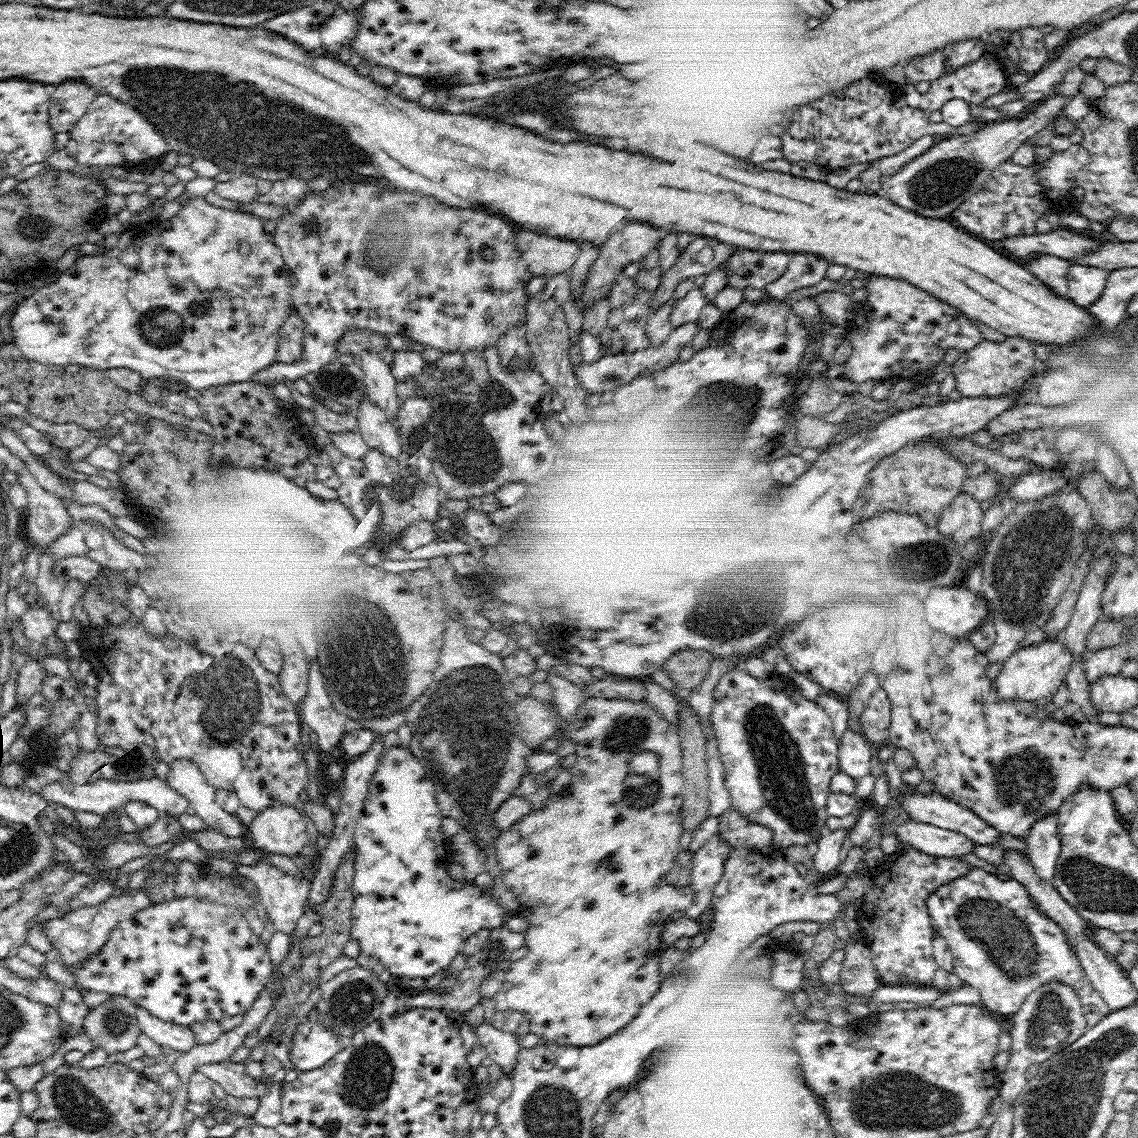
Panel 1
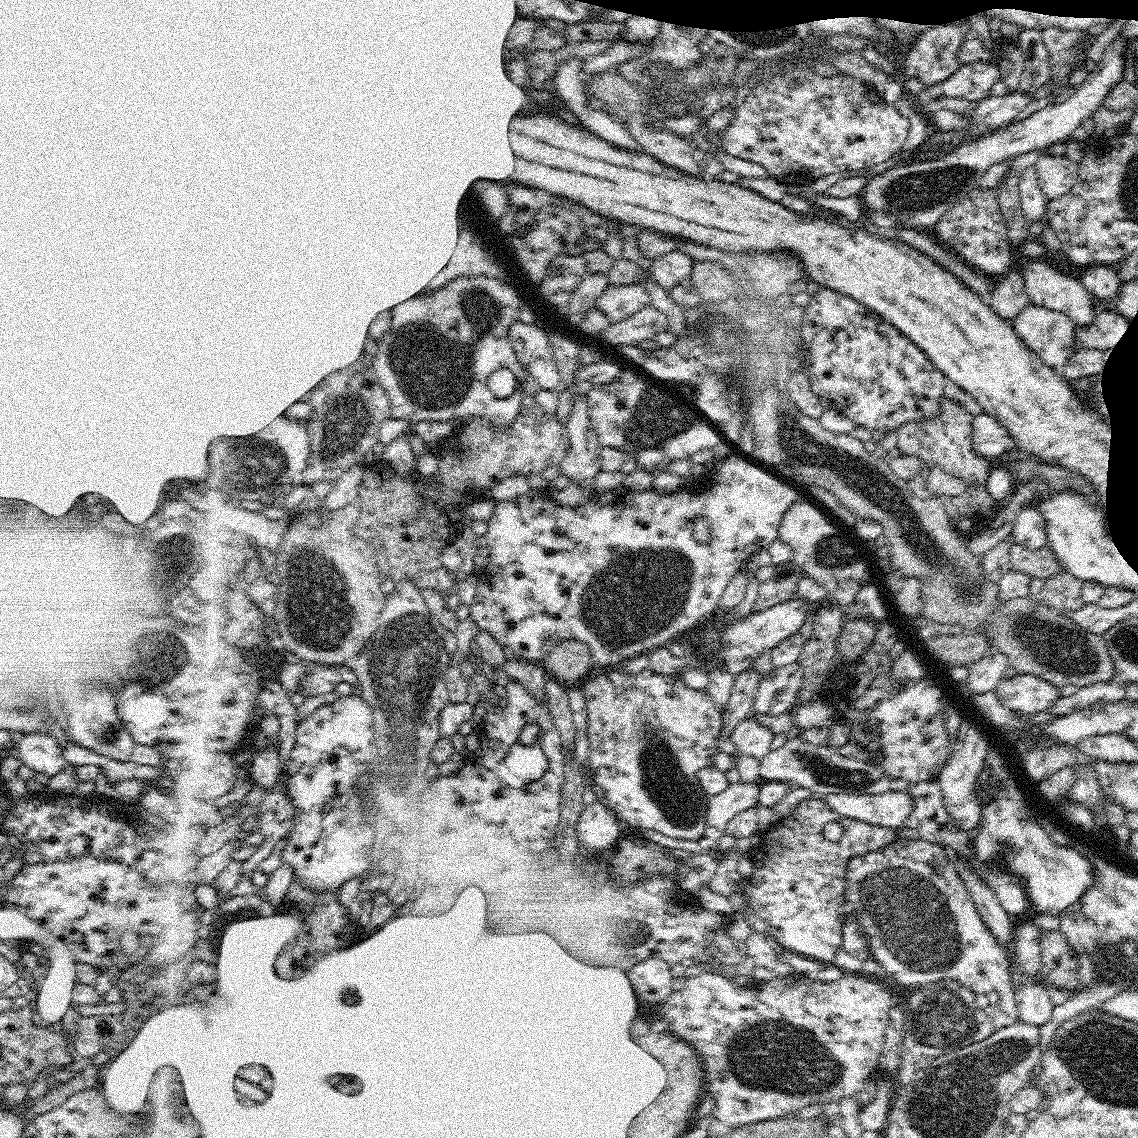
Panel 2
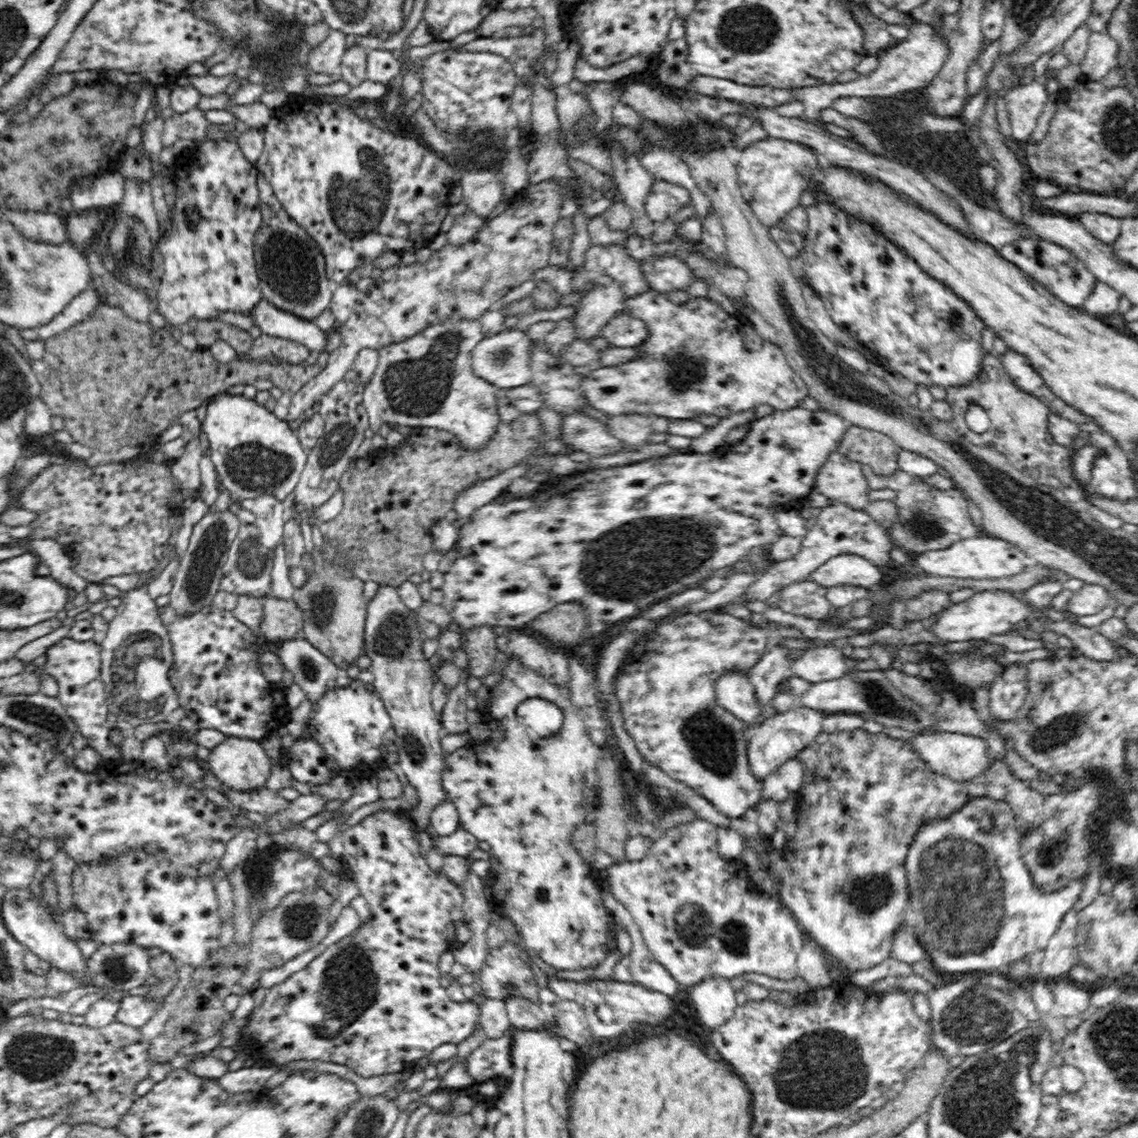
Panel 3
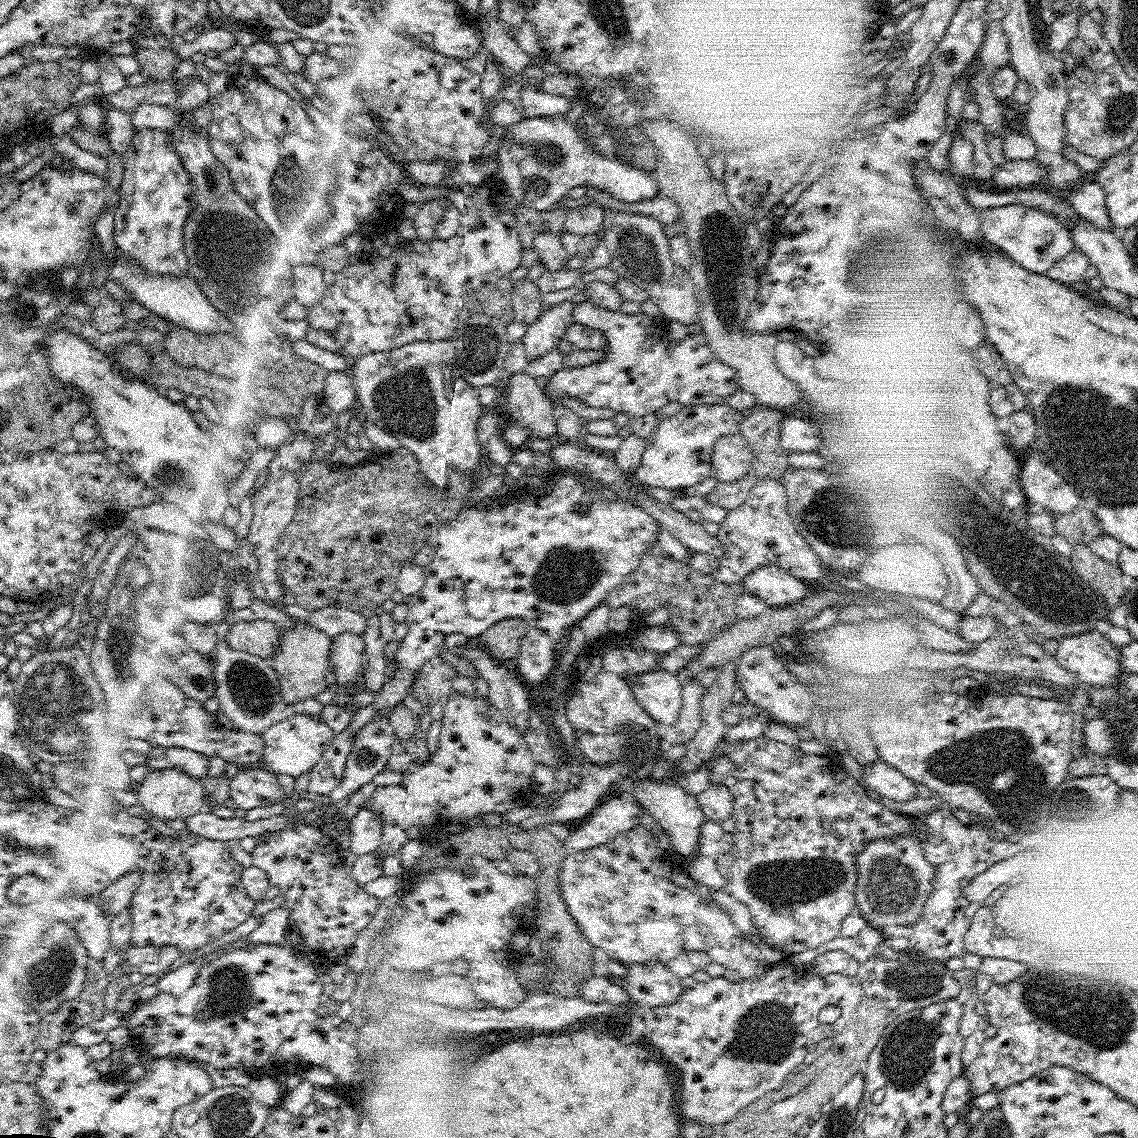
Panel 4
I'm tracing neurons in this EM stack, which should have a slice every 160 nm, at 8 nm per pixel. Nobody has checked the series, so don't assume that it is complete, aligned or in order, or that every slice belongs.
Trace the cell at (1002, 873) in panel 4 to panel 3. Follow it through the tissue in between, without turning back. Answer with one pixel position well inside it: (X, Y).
(970, 899)

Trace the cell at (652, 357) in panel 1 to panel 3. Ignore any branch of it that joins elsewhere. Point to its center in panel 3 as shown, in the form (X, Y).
(668, 274)

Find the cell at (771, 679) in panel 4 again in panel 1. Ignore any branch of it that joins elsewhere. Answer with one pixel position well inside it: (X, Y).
(855, 757)

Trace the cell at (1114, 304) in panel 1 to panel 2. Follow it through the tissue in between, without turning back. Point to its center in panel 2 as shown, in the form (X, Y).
(1110, 330)

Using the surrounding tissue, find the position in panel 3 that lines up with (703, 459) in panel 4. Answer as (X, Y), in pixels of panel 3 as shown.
(797, 471)

